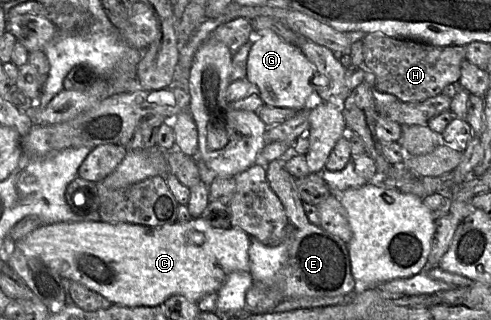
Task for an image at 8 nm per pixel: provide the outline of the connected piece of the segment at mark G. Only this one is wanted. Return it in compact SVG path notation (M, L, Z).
M265 29L254 34L254 41L247 58L246 79L257 86L265 105L290 108L300 111L315 98L312 77L313 64L301 49L286 42L271 30Z

